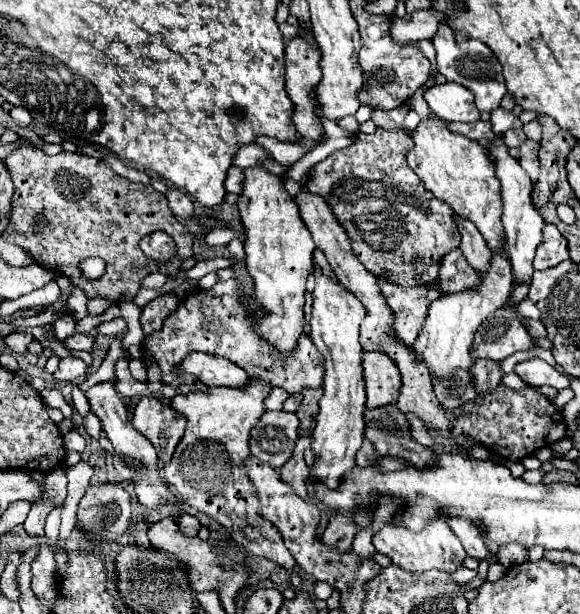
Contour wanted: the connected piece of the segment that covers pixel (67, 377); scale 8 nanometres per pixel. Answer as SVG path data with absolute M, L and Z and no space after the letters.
M69 355L69 357L61 359L59 369L53 373L53 379L55 379L55 381L67 381L67 383L69 383L69 381L73 381L75 377L85 375L85 371L87 371L87 365L85 365L79 357Z

